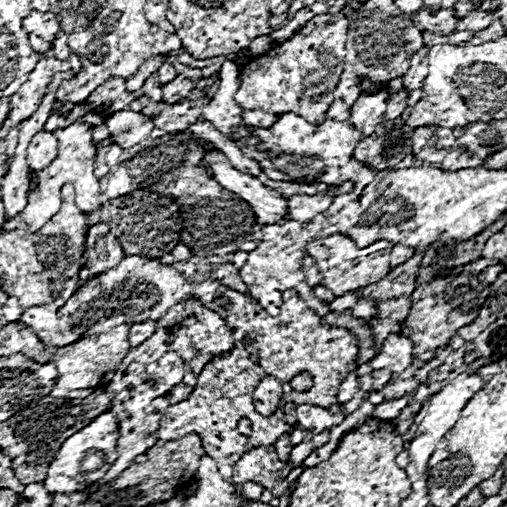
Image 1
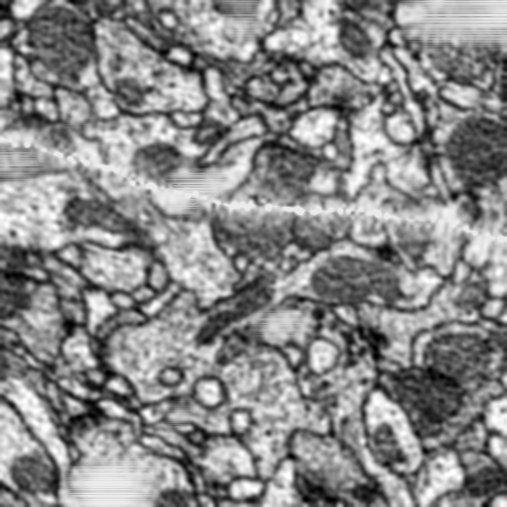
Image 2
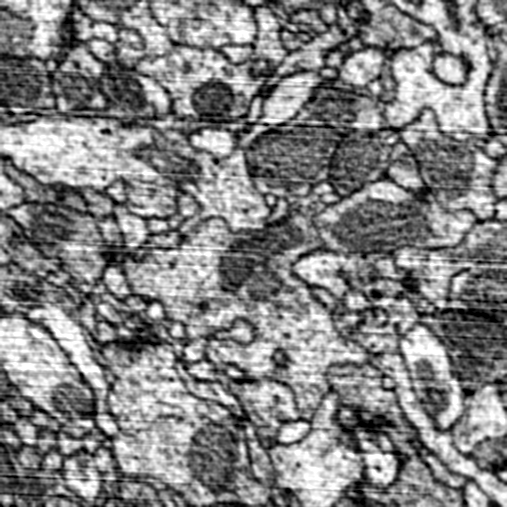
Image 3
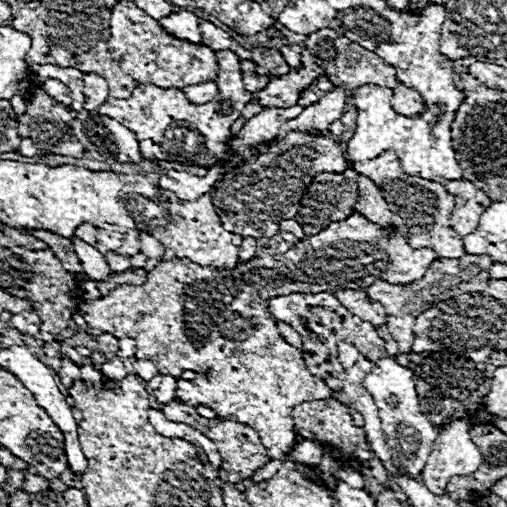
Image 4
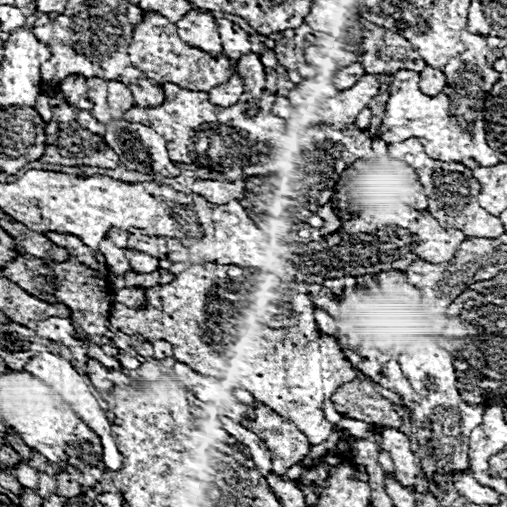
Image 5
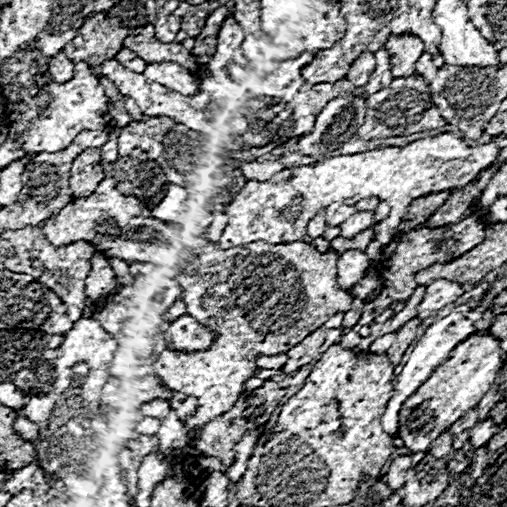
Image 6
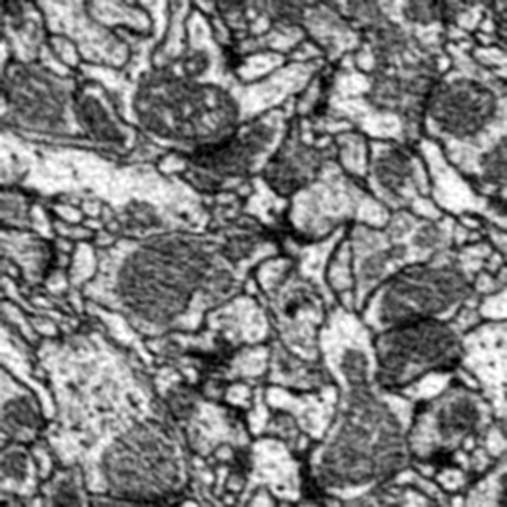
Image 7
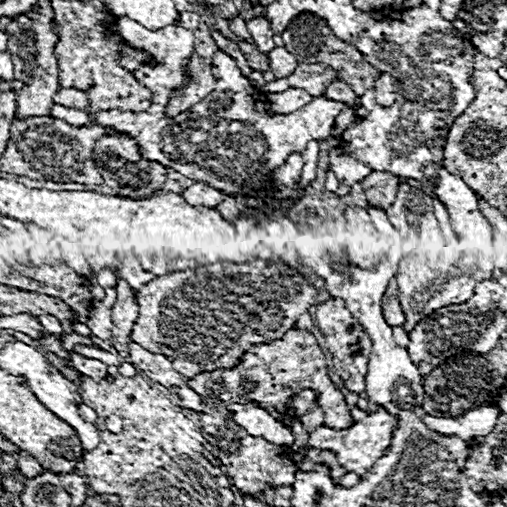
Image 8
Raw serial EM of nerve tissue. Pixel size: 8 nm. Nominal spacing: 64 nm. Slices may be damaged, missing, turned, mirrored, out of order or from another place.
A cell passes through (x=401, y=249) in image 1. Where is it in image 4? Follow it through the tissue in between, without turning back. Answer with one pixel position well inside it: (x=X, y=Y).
(x=86, y=232)

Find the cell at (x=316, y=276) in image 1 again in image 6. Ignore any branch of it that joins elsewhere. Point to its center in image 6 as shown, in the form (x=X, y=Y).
(x=316, y=226)

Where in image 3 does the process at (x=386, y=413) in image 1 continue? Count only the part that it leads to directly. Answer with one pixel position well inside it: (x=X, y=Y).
(x=105, y=332)

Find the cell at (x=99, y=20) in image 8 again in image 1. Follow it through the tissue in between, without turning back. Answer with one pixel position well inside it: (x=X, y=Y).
(x=380, y=39)

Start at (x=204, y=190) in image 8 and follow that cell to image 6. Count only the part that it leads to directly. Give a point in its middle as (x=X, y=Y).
(x=262, y=172)

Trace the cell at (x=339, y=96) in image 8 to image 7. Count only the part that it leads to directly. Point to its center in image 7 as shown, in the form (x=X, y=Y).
(x=310, y=50)

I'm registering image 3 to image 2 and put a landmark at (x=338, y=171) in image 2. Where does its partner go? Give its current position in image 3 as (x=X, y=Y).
(x=387, y=108)

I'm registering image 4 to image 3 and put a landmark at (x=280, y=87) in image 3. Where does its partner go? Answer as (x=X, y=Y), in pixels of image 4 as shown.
(x=244, y=126)

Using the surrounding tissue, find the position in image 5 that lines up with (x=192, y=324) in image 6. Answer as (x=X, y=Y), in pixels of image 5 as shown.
(x=308, y=330)

